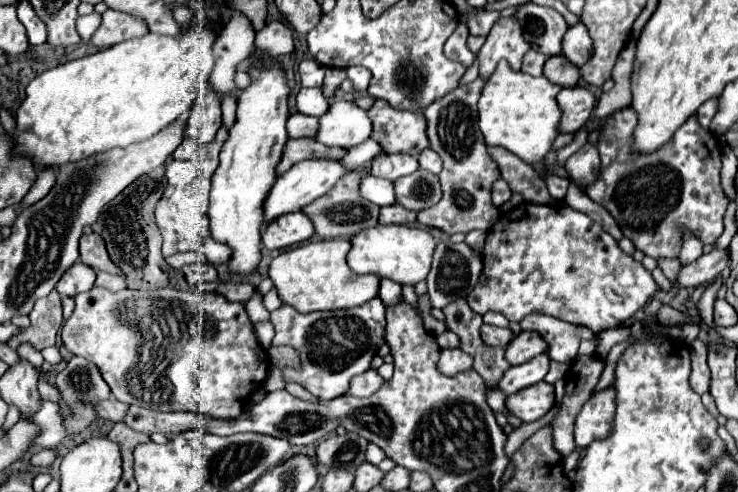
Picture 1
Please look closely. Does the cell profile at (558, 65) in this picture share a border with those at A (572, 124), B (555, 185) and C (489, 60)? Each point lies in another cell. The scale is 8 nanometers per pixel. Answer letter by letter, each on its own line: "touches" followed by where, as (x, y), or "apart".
A: touches (568, 87)
B: apart
C: apart

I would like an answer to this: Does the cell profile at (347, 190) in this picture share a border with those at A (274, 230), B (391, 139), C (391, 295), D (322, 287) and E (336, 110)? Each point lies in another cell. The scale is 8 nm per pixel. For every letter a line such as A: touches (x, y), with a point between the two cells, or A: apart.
A: touches (310, 220)
B: apart
C: apart
D: touches (332, 238)
E: apart

